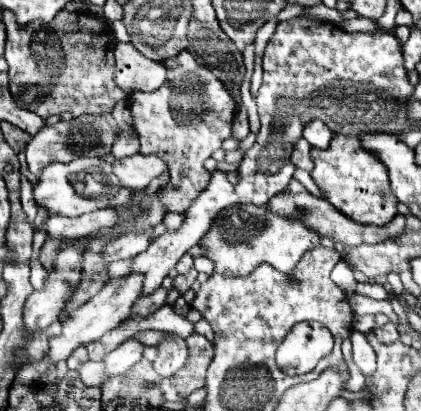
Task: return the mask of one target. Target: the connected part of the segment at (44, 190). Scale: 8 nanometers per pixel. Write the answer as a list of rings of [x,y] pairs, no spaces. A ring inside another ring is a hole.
[[[78,156],[68,164],[52,162],[50,166],[46,166],[34,188],[34,200],[40,206],[44,206],[50,214],[82,216],[86,212],[94,212],[98,208],[108,206],[108,200],[116,196],[118,190],[120,190],[120,180],[112,172],[112,166],[106,160]]]

